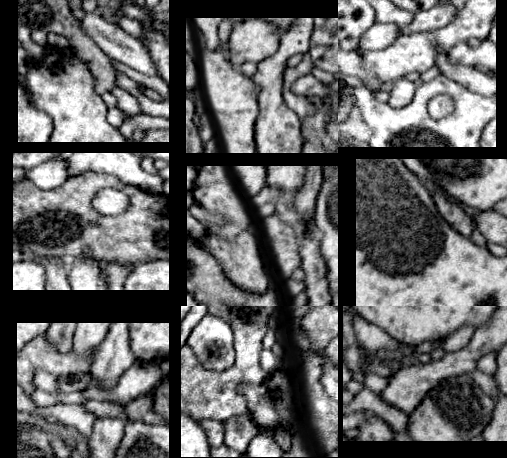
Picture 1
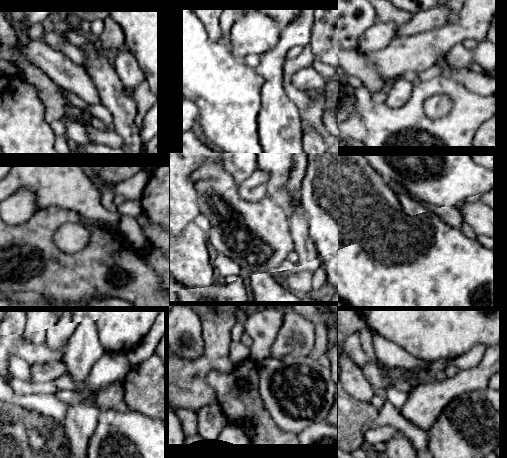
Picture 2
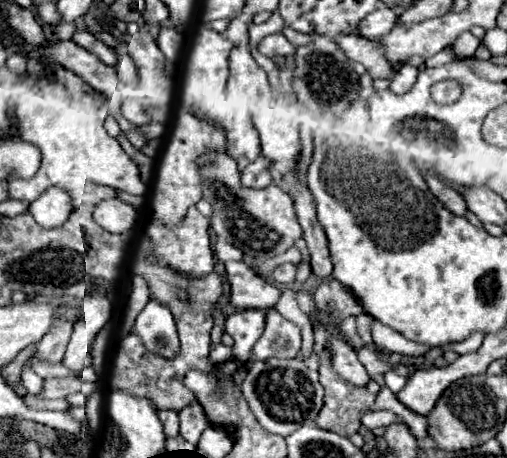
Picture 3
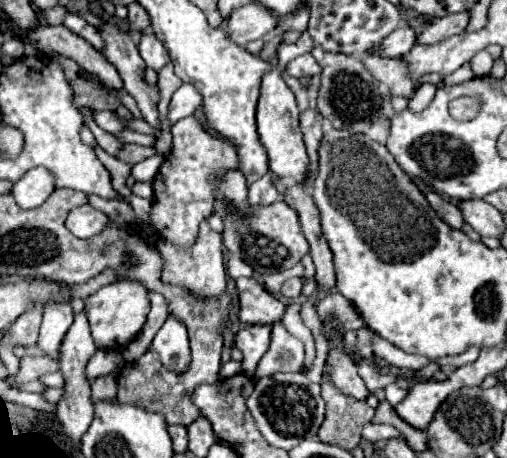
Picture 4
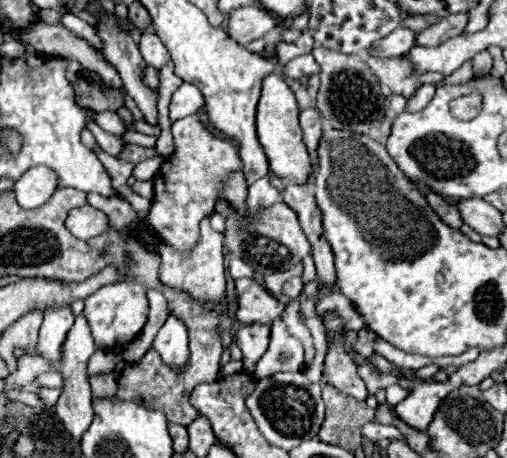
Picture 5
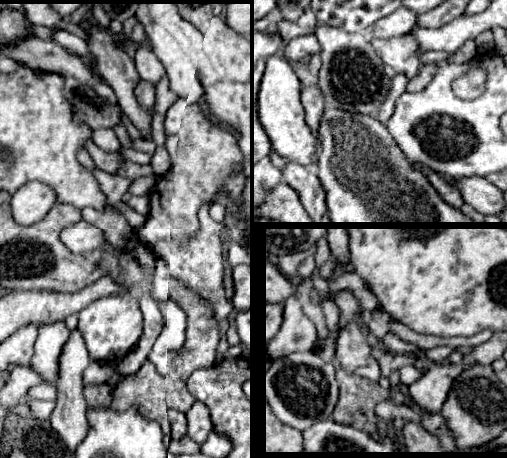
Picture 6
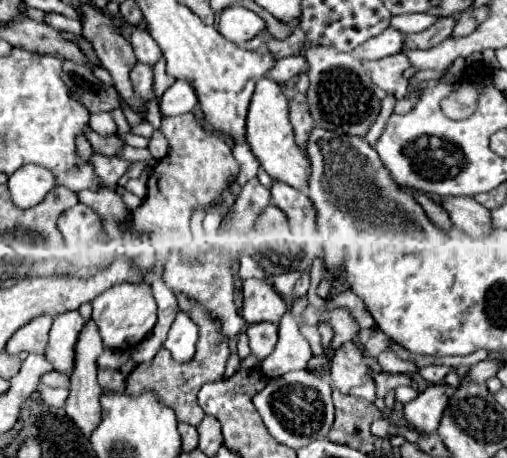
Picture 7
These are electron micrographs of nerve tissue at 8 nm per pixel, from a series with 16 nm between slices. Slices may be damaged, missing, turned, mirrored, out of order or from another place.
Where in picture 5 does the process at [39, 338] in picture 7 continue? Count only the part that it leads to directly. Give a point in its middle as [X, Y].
[23, 334]

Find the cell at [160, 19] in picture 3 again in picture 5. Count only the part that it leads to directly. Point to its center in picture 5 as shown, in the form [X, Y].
[139, 19]

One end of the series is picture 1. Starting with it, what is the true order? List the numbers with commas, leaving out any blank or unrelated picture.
1, 2, 3, 4, 5, 6, 7

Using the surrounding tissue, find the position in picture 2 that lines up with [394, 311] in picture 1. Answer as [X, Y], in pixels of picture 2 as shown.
[410, 327]

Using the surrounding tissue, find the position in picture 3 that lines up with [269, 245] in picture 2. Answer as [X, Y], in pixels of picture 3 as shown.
[273, 231]

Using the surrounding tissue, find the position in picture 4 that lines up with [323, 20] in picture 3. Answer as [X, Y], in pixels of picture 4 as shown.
[349, 40]

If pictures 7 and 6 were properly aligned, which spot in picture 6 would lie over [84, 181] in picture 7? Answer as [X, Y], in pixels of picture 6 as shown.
[88, 198]

